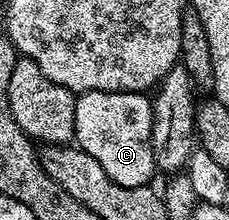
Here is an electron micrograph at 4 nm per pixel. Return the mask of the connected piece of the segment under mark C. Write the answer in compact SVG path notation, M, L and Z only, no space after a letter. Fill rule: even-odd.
M90 91L89 93L81 93L76 98L76 110L74 111L74 119L76 120L75 144L84 149L86 155L94 155L94 159L98 159L99 165L102 166L102 171L106 171L106 175L110 175L110 179L114 179L114 183L118 183L122 187L142 187L149 184L153 180L151 177L157 176L158 173L152 150L152 101L146 98L144 93L111 93L110 91Z

